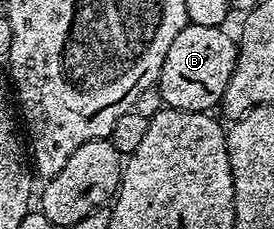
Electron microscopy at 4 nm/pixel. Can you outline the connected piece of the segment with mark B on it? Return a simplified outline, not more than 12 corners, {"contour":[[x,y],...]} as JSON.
{"contour":[[189,23],[160,70],[165,108],[221,106],[238,43]]}

